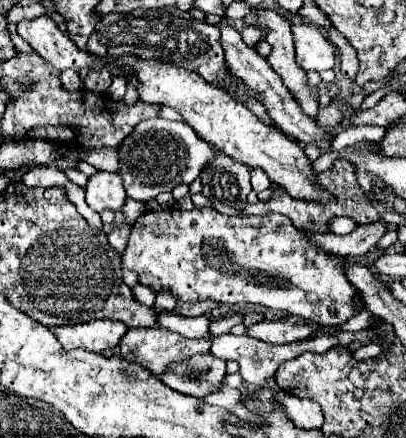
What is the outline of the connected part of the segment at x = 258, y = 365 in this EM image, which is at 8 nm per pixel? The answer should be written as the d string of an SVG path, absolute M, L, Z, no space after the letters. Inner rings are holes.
M370 328L361 330L358 332L338 331L336 333L322 333L322 335L316 335L312 339L306 339L306 341L296 341L296 343L288 343L288 345L270 345L270 343L264 343L264 341L258 341L250 335L234 335L234 333L224 333L224 335L212 335L212 355L218 357L218 359L224 359L224 361L238 361L240 363L240 375L246 383L250 385L256 385L256 387L264 387L266 379L272 377L276 373L276 369L280 367L280 363L288 361L288 359L294 359L298 355L302 355L304 351L312 351L312 353L326 353L330 347L334 345L344 345L344 347L352 345L368 345L371 342L380 343L382 335L380 335L382 329Z

